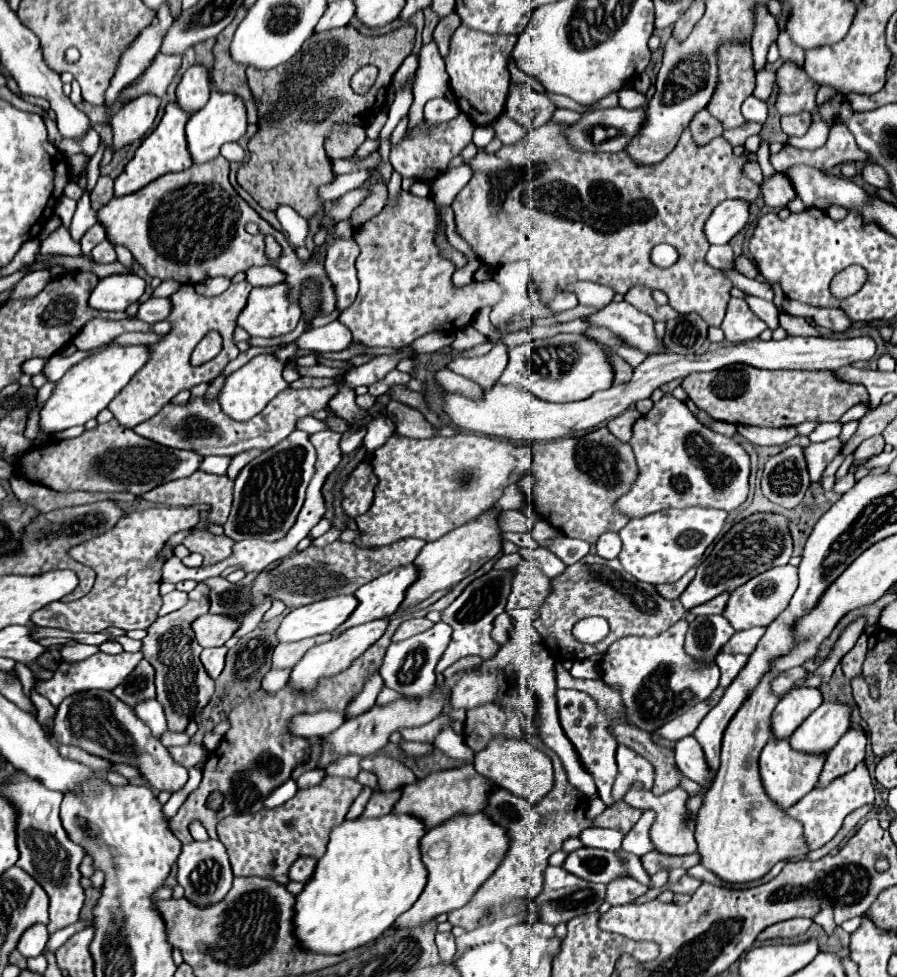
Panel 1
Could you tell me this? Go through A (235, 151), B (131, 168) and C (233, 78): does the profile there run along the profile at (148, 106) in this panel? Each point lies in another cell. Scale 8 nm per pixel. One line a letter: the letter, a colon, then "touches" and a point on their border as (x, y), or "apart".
A: apart
B: touches (150, 131)
C: apart

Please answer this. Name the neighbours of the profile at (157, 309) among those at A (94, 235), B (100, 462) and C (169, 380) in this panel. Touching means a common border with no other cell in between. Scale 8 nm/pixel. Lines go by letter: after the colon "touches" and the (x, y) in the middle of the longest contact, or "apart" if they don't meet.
A: apart
B: apart
C: touches (169, 310)

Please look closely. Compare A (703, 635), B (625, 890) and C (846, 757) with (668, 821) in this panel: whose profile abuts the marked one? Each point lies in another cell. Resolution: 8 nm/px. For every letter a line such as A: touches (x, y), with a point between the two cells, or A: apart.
A: apart
B: apart
C: apart

